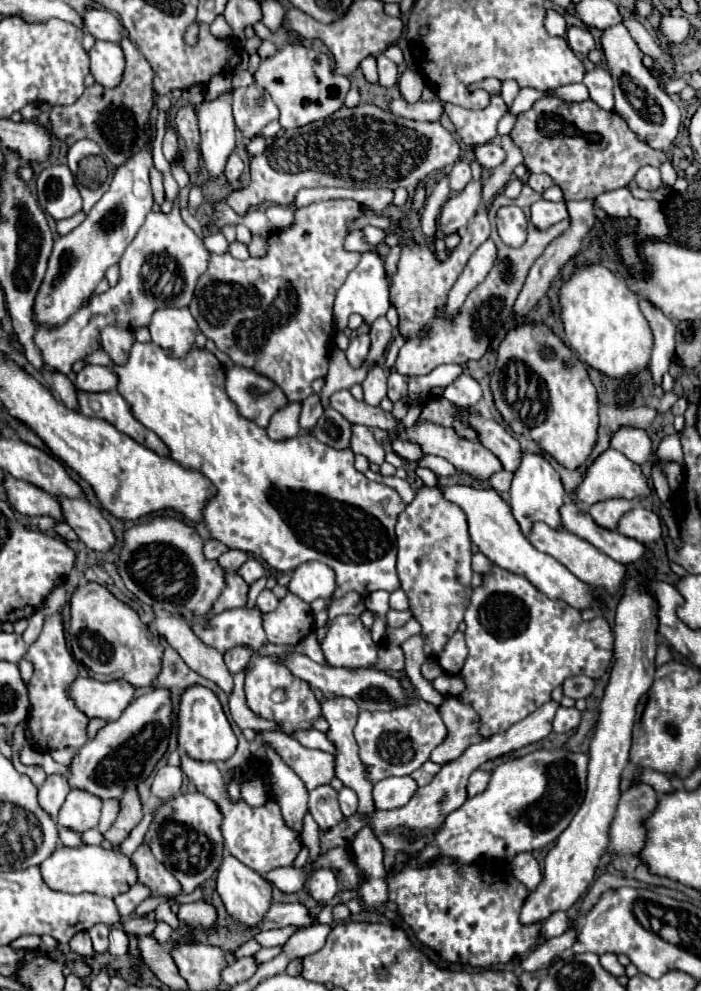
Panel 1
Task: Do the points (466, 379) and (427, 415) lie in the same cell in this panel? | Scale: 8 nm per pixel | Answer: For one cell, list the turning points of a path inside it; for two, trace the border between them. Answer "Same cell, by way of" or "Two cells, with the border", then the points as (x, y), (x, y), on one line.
Two cells, with the border (442, 396), (444, 396), (446, 400), (452, 402), (452, 404), (456, 404), (456, 406), (477, 406)

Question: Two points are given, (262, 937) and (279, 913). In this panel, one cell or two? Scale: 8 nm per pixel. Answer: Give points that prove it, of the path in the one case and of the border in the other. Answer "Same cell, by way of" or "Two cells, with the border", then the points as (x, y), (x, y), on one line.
Two cells, with the border (260, 931), (285, 928), (286, 926), (293, 926), (299, 929)

